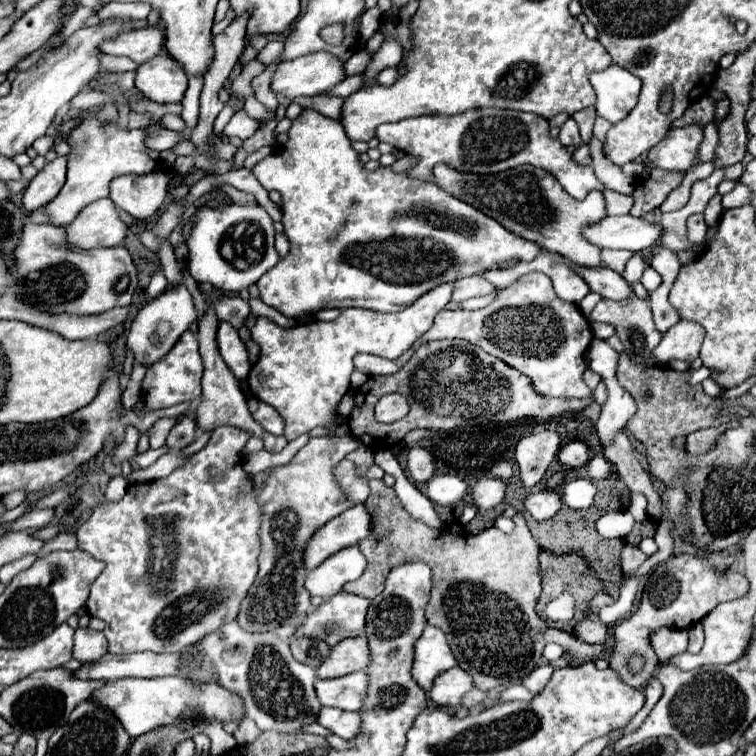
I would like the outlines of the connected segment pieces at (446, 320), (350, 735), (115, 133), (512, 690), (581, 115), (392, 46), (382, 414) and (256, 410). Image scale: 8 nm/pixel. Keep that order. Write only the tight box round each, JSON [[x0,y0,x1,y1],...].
[[418,272,592,398],[318,708,362,740],[42,116,160,224],[500,684,534,700],[572,108,596,144],[364,40,402,86],[376,394,410,418],[248,398,284,436]]

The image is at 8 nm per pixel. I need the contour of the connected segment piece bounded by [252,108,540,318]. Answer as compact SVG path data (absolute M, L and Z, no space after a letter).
M306 108L290 126L288 130L288 142L284 146L280 146L276 152L272 152L268 158L264 158L262 162L258 162L252 168L252 174L258 178L258 182L268 188L268 190L276 190L282 196L282 224L284 224L284 234L290 240L290 254L286 258L282 258L272 270L268 270L260 280L258 280L258 288L260 288L260 300L276 310L280 310L284 316L294 318L294 316L310 316L316 314L320 310L326 308L348 308L348 306L356 306L356 308L368 308L368 310L378 310L378 312L390 312L392 308L404 308L410 306L414 300L418 300L426 290L432 290L434 286L442 284L442 282L454 282L458 278L464 276L474 276L480 274L488 268L494 268L496 264L504 264L506 260L532 260L536 258L536 254L540 252L540 246L536 242L526 242L524 238L518 238L516 234L510 234L502 224L494 222L494 218L482 214L480 210L474 210L472 206L468 206L466 202L460 202L458 198L446 194L444 190L440 190L436 184L432 182L418 182L418 180L410 180L404 174L396 174L390 168L378 168L376 172L366 172L364 164L358 160L356 150L350 144L350 138L346 138L344 126L338 120L332 120L312 108Z

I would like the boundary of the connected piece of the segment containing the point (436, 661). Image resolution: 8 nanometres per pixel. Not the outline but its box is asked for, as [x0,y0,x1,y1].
[414,626,456,692]

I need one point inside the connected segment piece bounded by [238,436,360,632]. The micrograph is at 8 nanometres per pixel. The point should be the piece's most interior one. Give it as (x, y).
(301, 496)

